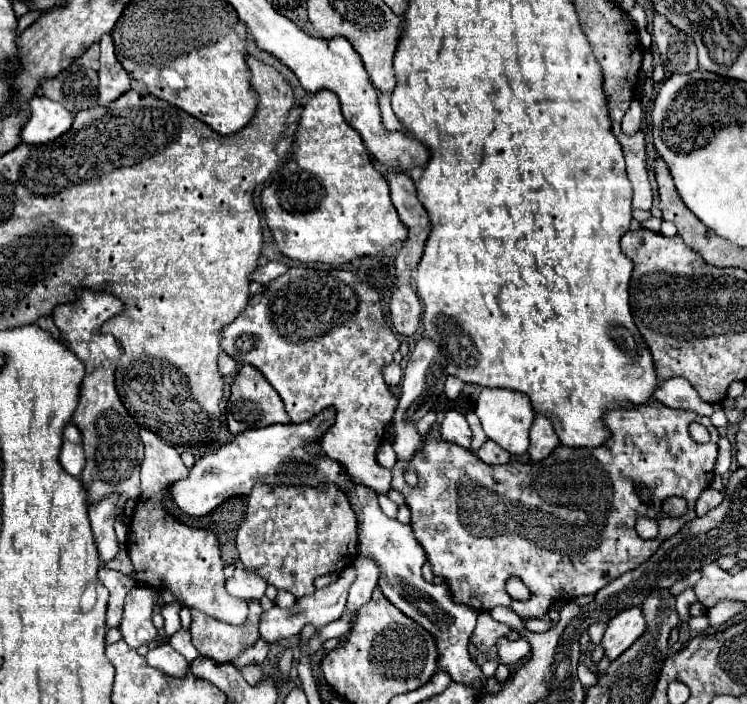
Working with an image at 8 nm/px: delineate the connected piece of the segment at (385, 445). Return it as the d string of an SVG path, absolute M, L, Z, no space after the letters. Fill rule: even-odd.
M382 442L382 446L380 446L378 452L376 452L376 460L378 460L378 464L382 464L384 468L392 468L392 466L394 466L396 456L394 456L394 450L392 450L390 442Z

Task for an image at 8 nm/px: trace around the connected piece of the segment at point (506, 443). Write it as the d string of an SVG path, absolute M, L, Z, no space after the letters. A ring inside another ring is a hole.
M482 388L482 392L476 398L476 414L482 422L482 428L490 440L494 440L498 446L502 446L512 456L524 454L528 450L528 430L534 420L534 410L530 406L530 400L524 394L512 392L512 390L490 390Z

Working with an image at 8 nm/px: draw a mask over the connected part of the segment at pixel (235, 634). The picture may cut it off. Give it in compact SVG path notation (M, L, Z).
M248 600L248 608L250 614L242 626L230 626L198 610L190 610L192 644L198 648L198 652L224 664L234 660L244 648L252 646L260 638L258 618L262 614L262 606L258 600Z

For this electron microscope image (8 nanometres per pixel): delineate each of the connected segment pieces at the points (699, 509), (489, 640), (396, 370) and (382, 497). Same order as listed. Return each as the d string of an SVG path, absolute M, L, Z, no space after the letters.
M706 488L706 490L702 492L702 496L698 498L698 502L696 502L696 514L698 514L698 516L706 514L708 510L716 508L722 500L724 500L724 494L722 494L722 492L718 492L718 490L714 490L714 488Z
M480 614L478 616L478 624L470 636L470 644L478 650L478 652L488 652L494 642L502 636L508 636L512 630L506 624L500 624L496 620L490 618L490 614Z
M394 360L390 364L386 364L384 366L384 378L386 378L388 386L400 384L400 380L402 380L402 368L400 368L400 364L394 362Z
M378 492L378 500L380 500L380 508L382 508L382 512L384 512L386 516L390 516L390 518L396 518L396 510L398 510L398 506L396 506L384 492Z

